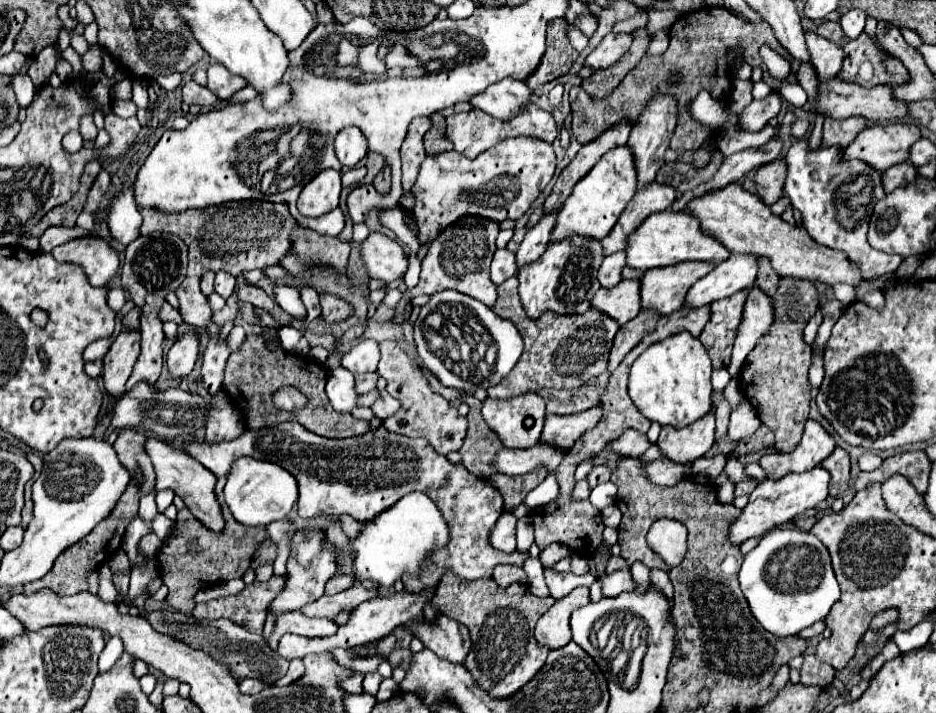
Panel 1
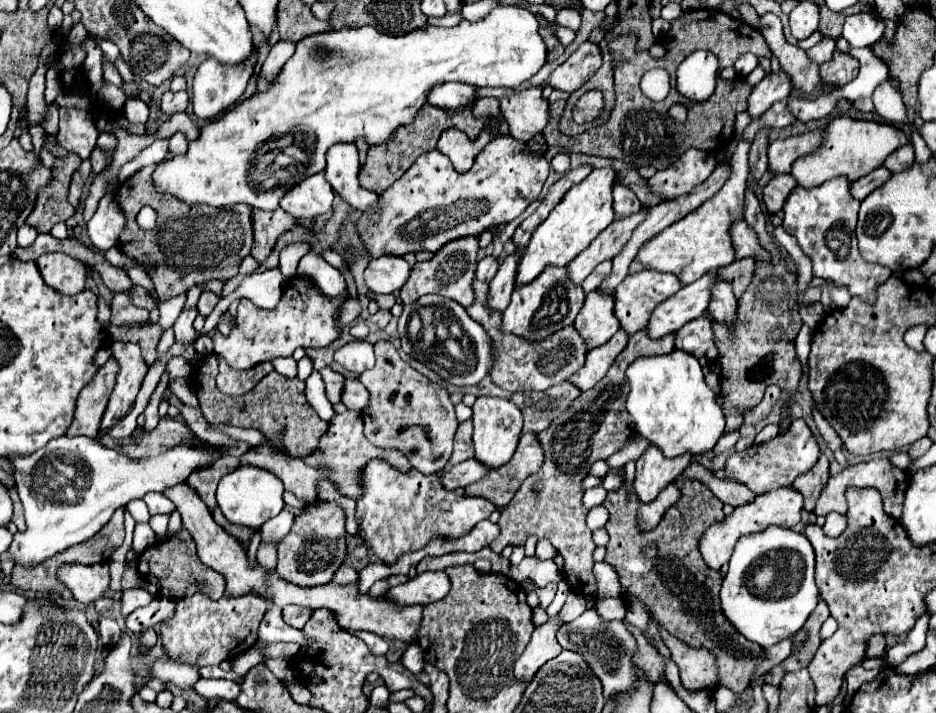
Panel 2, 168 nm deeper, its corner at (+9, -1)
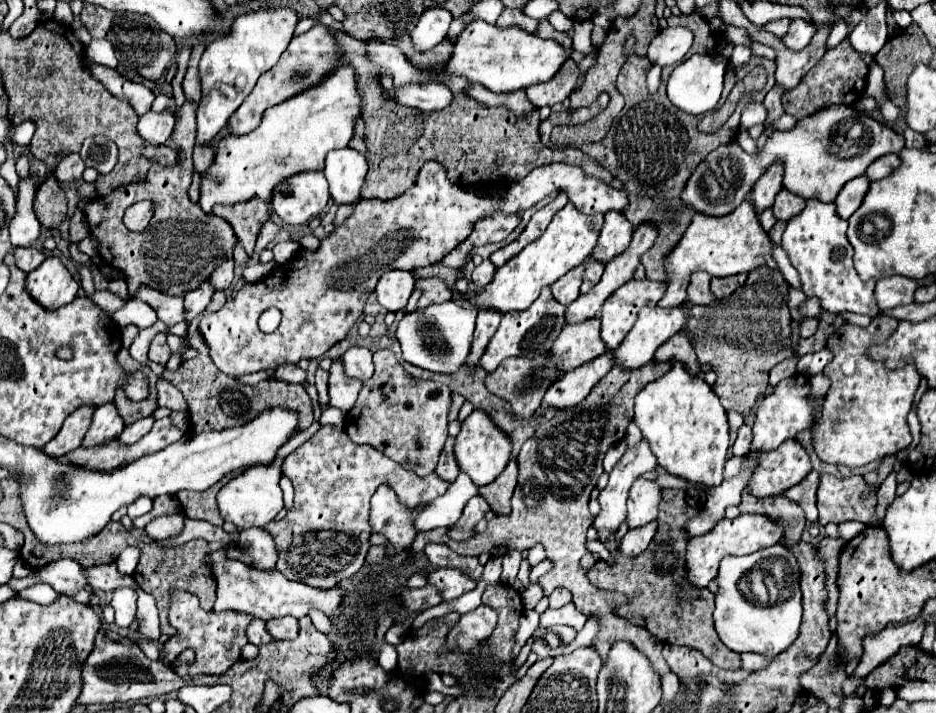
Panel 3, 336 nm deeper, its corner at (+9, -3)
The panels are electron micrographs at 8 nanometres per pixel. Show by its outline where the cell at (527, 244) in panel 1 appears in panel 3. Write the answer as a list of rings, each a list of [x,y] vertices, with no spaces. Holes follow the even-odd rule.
[[[479,308],[477,328],[475,328],[475,340],[473,340],[473,346],[471,346],[471,358],[467,358],[469,366],[473,366],[473,364],[479,362],[479,358],[485,352],[487,342],[495,334],[501,318],[503,318],[503,314],[499,310],[495,310],[495,308]]]

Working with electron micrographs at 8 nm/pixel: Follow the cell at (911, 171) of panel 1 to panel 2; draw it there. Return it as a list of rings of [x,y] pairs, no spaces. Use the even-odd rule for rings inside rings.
[[[879,166],[879,168],[875,168],[871,174],[855,180],[855,182],[851,184],[851,194],[853,194],[853,198],[857,198],[857,200],[861,202],[863,198],[867,198],[867,194],[871,194],[871,192],[873,192],[875,188],[879,188],[883,182],[887,182],[889,176],[891,176],[891,172],[885,170],[883,166]]]

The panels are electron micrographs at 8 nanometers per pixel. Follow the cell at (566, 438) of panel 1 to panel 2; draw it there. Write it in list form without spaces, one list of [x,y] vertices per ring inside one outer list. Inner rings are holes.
[[[525,434],[519,440],[519,446],[513,454],[513,458],[501,466],[495,468],[487,474],[487,478],[469,484],[465,488],[467,496],[483,496],[489,502],[493,502],[497,508],[505,508],[523,480],[537,472],[543,464],[543,450],[535,438],[535,434]]]

